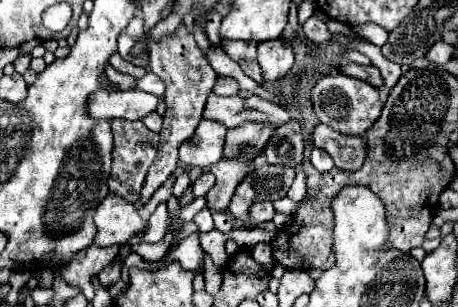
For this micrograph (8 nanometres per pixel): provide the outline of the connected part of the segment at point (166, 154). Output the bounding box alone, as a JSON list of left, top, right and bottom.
[139,29,217,205]

